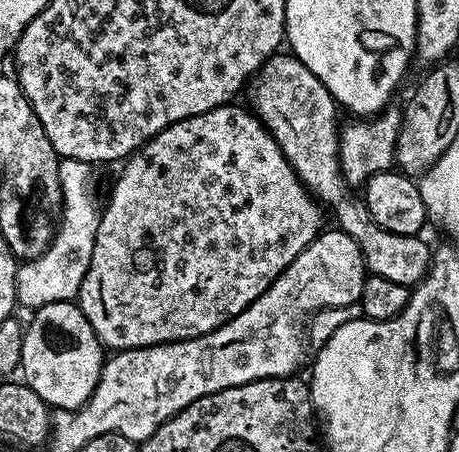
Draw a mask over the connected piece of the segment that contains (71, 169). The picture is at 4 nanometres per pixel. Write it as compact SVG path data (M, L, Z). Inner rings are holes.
M61 159L58 223L52 241L40 257L21 263L16 270L16 303L21 309L35 310L50 302L75 301L79 297L82 278L90 266L90 254L94 254L94 238L100 221L98 200L96 204L92 193L92 172L93 165Z

